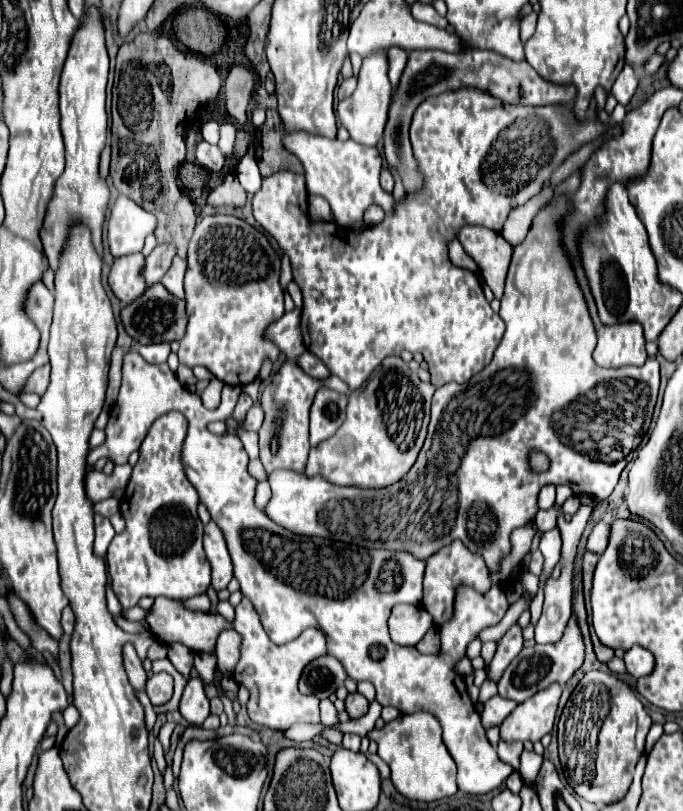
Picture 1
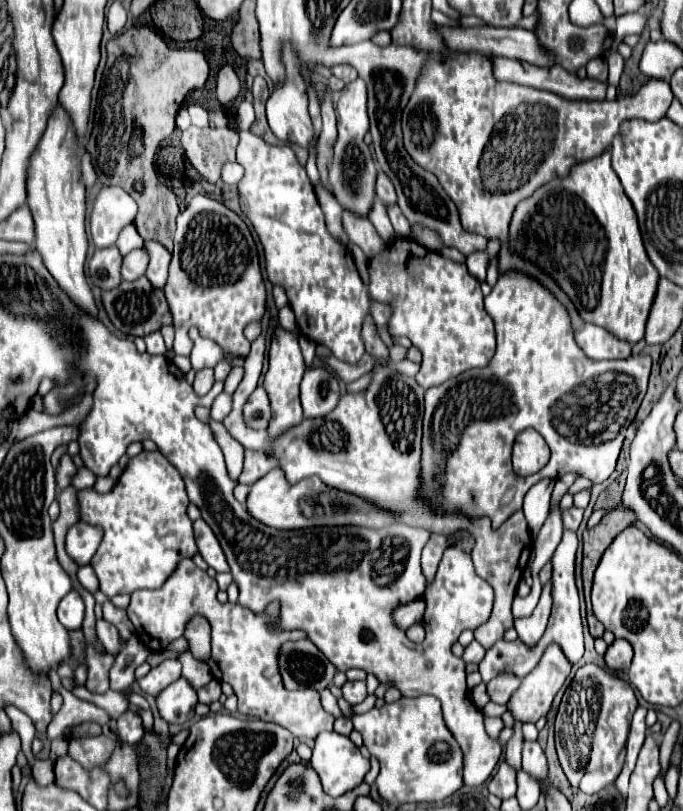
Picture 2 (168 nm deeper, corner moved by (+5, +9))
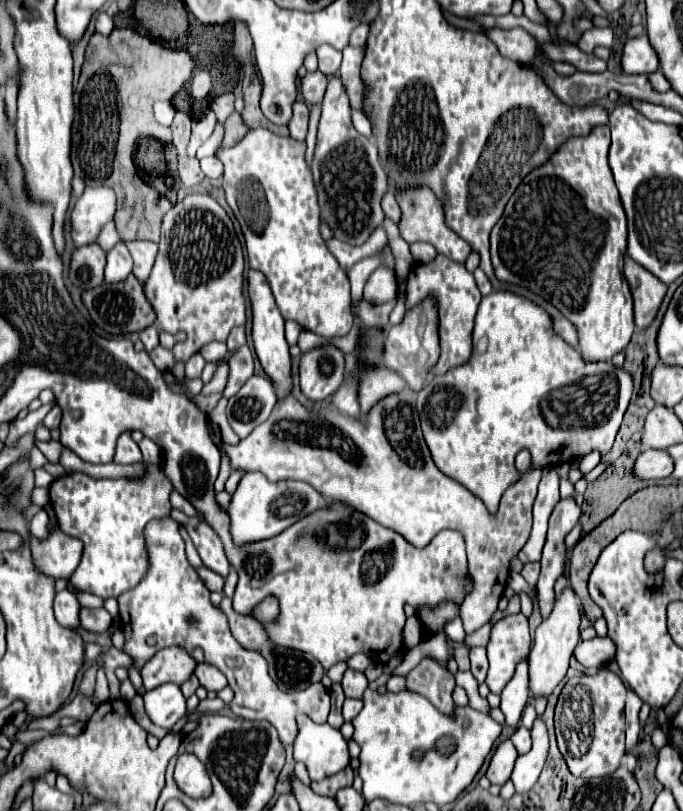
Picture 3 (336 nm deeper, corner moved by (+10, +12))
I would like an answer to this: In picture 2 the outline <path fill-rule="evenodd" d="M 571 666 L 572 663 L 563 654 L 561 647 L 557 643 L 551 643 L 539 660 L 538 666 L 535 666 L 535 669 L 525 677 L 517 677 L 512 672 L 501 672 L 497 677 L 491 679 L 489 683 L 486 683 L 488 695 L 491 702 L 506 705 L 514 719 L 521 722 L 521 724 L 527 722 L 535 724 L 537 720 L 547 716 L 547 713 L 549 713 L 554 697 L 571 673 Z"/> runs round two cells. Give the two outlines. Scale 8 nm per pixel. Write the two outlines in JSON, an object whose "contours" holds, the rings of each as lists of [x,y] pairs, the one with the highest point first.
{"contours":[[[[551,643],[546,648],[543,656],[539,660],[538,666],[535,669],[522,677],[520,687],[511,694],[511,699],[506,703],[508,711],[512,714],[515,720],[525,724],[527,722],[536,723],[542,717],[547,716],[551,709],[554,697],[565,683],[568,675],[571,673],[572,663],[563,654],[561,647],[557,643]]],[[[501,672],[497,677],[491,679],[489,683],[486,683],[491,702],[506,705],[511,699],[511,694],[520,687],[521,681],[522,678],[512,672]]]]}

